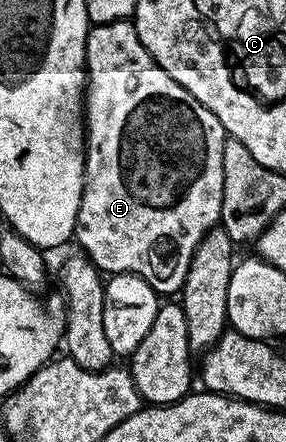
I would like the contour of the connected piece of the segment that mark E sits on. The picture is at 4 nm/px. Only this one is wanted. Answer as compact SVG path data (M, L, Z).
M122 19L112 23L96 23L87 32L87 85L85 88L85 177L81 205L75 218L74 242L79 242L82 254L86 255L100 272L108 276L136 275L141 277L153 288L160 297L175 297L182 292L183 282L189 273L189 261L193 261L193 253L203 238L211 232L212 227L219 223L221 217L221 189L223 174L221 173L221 149L225 149L225 134L221 121L193 93L189 93L165 73L155 61L154 54L148 51L143 40L137 37L134 22Z

